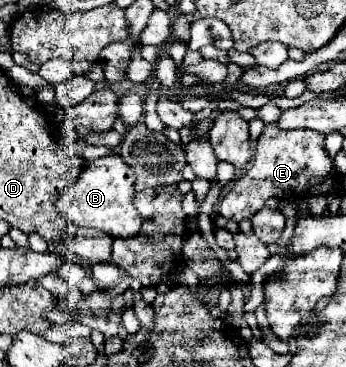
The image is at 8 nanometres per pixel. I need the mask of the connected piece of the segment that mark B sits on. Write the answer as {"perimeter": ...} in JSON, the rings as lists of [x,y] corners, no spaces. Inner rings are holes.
{"perimeter":[[[118,154],[98,158],[82,168],[80,178],[72,188],[64,192],[56,208],[74,226],[100,228],[108,232],[112,238],[134,238],[142,224],[142,218],[136,206],[132,204],[134,180],[136,180],[134,170]]]}

